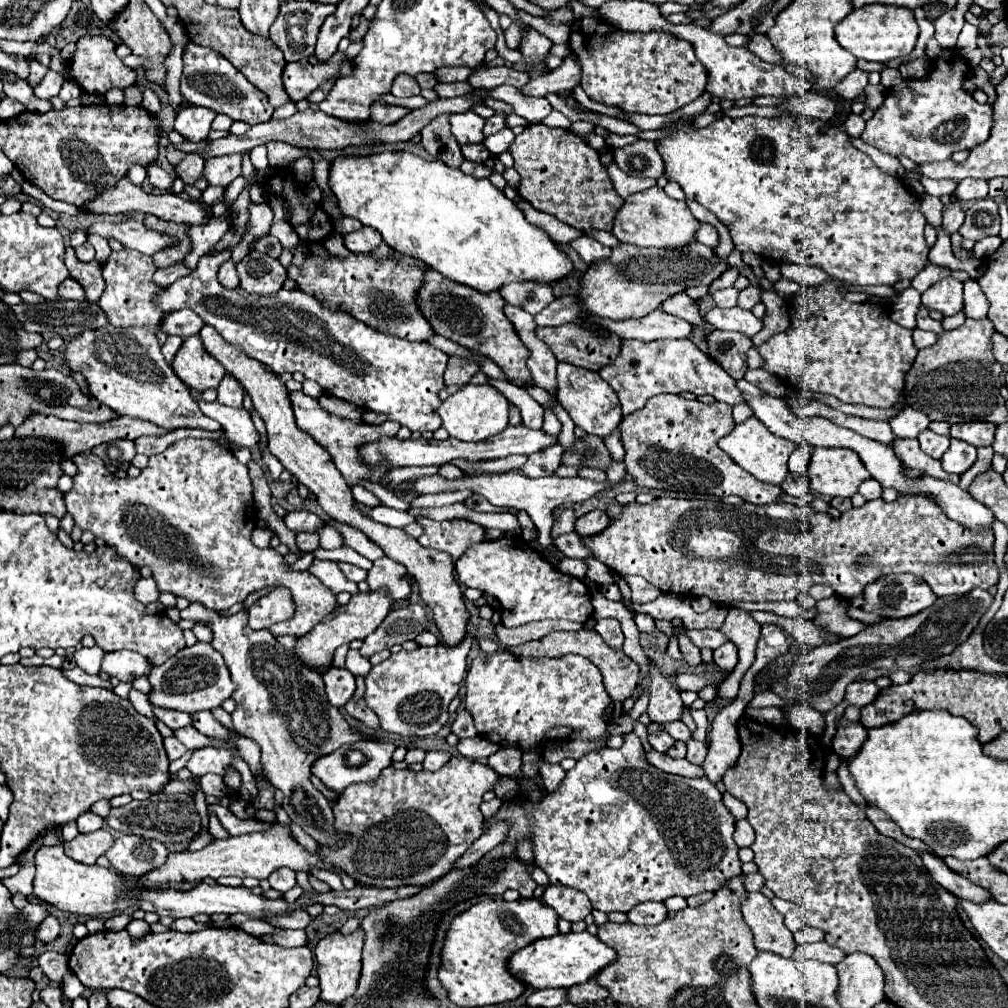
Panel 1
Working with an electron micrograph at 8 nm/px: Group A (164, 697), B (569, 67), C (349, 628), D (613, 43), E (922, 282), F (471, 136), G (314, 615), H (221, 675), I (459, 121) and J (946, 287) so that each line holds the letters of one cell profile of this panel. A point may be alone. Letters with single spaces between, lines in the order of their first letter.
A H
B
C
D
E
F I
G
J

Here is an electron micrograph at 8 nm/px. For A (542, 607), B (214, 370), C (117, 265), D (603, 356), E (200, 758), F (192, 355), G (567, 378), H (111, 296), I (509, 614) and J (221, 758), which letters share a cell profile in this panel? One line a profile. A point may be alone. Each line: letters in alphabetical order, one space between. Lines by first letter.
A I
B F
C H
D
E J
G

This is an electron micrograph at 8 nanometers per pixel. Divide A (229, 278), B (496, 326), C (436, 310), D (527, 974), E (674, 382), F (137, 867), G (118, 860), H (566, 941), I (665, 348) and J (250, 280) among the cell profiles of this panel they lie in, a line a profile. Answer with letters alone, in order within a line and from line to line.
A
B C
D H
E I
F G
J

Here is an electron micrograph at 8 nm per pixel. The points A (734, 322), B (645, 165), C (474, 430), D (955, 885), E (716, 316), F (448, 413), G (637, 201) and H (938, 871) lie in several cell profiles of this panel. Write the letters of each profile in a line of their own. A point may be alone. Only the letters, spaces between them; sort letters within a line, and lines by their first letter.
A E
B
C F
D H
G

